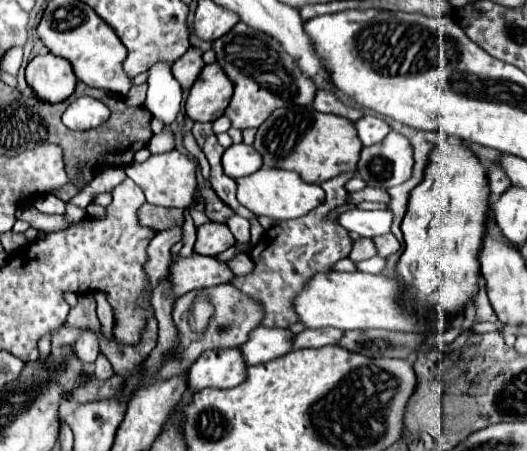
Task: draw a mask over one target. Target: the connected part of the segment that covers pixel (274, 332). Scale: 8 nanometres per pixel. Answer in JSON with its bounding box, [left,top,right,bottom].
[241,326,295,366]

